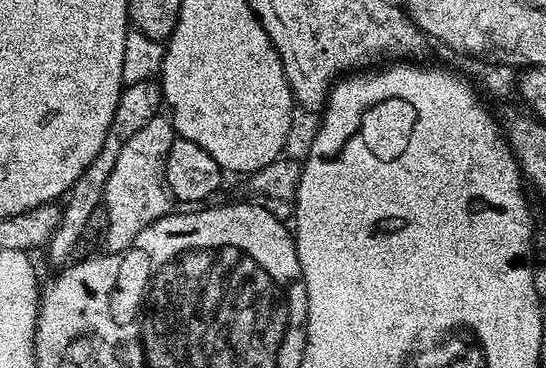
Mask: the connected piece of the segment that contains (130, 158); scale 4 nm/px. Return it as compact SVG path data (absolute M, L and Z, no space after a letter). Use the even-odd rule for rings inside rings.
M156 116L134 136L129 136L125 148L121 148L117 164L113 164L109 184L105 184L103 193L103 206L107 210L105 233L108 251L118 252L129 248L133 240L137 240L137 232L172 213L173 199L167 183L167 161L169 148L173 148L176 137L170 117Z

